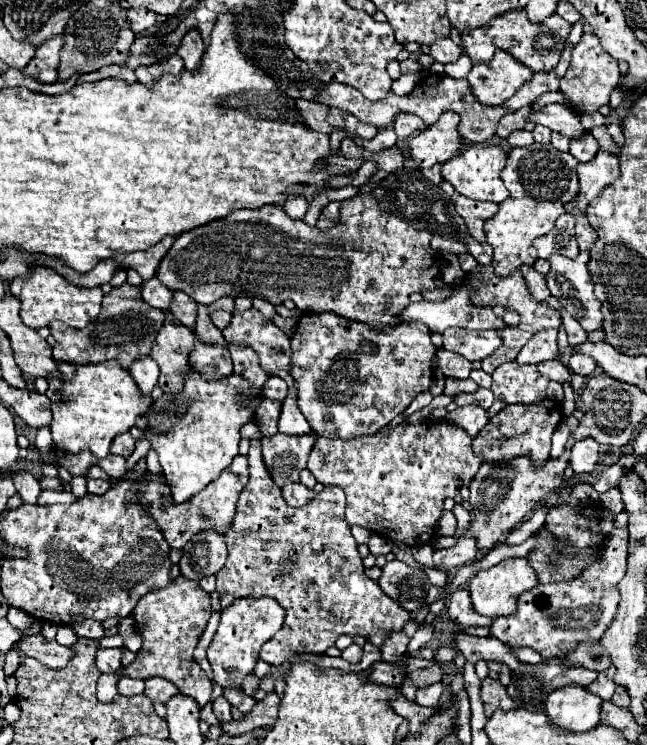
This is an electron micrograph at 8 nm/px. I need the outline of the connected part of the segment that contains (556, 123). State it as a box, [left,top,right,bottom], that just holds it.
[529,104,585,138]

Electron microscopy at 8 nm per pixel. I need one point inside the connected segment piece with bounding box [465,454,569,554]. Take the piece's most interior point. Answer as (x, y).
(502, 493)

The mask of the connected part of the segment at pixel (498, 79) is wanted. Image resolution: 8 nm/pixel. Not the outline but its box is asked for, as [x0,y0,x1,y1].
[467,50,533,106]

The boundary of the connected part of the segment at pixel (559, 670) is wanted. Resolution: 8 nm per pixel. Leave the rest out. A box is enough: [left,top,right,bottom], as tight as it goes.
[507,660,597,712]

